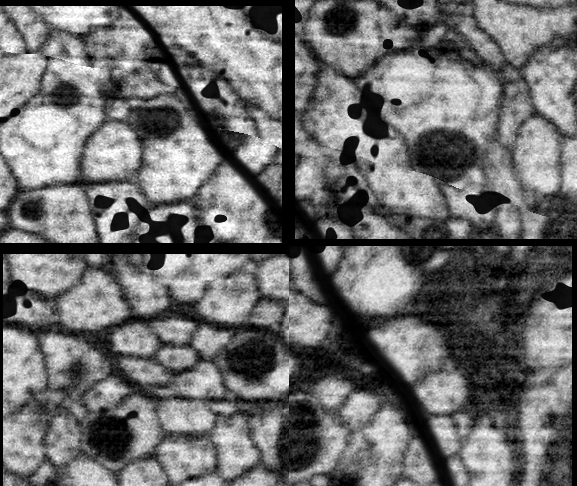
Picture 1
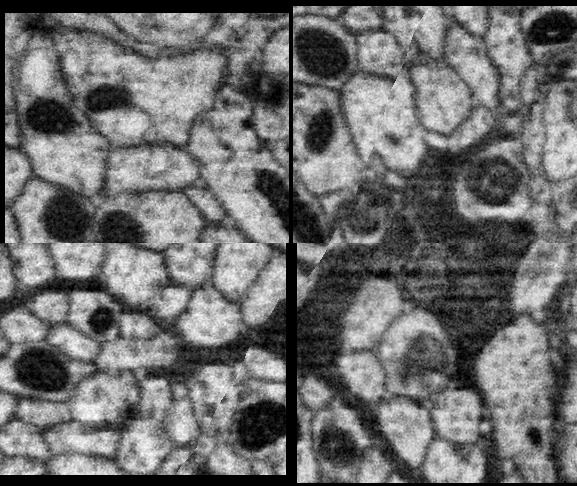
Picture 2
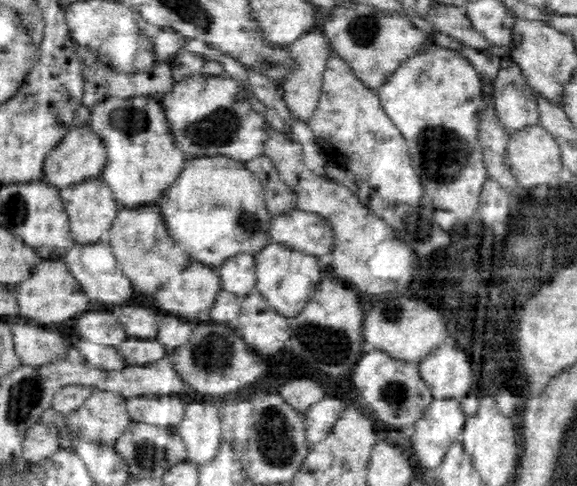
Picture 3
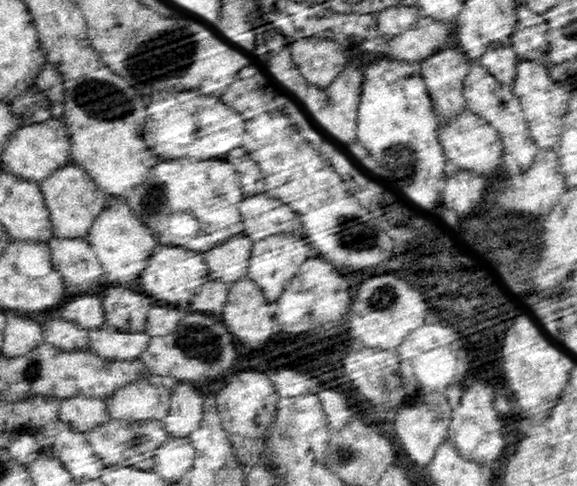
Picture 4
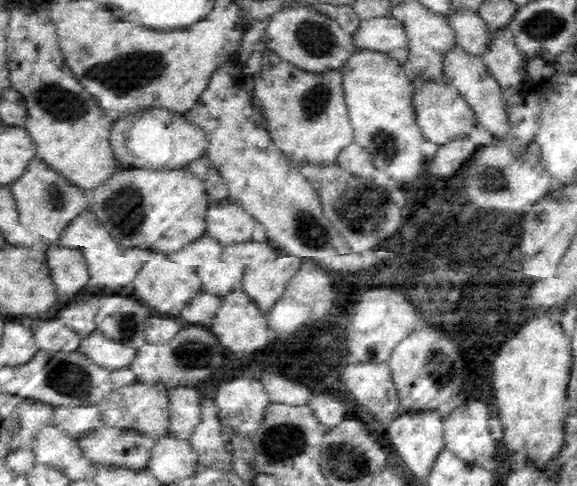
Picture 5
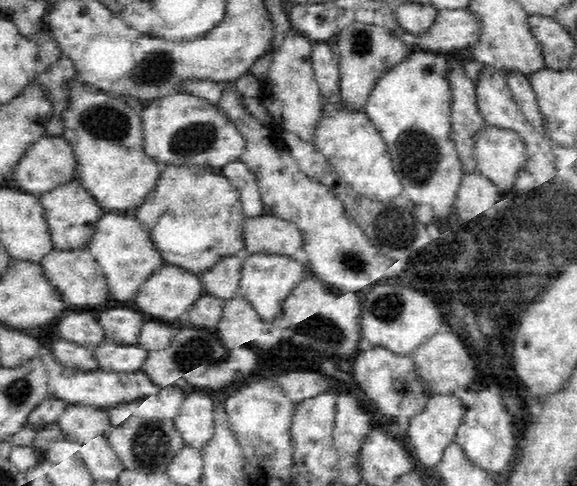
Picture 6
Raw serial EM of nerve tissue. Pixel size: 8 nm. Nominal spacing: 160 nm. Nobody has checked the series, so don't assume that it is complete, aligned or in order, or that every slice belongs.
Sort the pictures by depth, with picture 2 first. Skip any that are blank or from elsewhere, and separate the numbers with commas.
2, 5, 4, 6, 3, 1

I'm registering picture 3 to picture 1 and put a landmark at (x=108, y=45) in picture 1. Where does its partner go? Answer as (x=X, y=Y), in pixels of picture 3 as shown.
(x=114, y=49)

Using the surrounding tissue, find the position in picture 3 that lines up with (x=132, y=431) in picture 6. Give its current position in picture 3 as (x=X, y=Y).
(x=124, y=437)

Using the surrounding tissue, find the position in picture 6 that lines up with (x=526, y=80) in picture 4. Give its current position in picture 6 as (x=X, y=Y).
(x=524, y=78)

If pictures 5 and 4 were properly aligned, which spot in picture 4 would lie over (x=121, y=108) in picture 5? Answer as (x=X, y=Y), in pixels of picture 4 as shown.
(x=142, y=100)

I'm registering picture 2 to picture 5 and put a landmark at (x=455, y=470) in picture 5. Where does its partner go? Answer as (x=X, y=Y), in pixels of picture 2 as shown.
(x=455, y=457)

